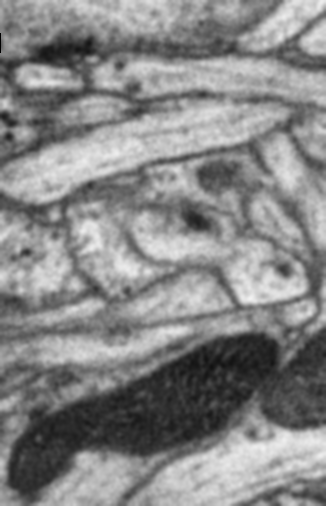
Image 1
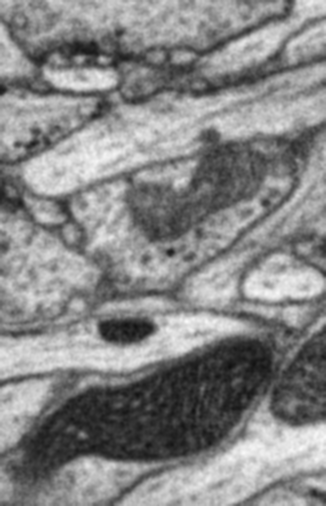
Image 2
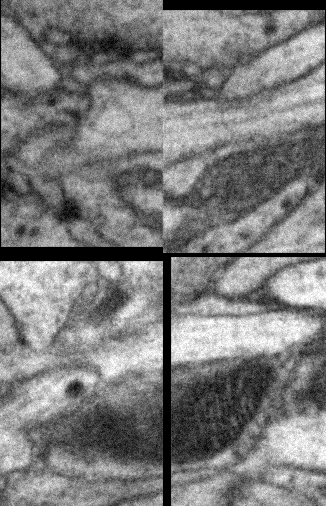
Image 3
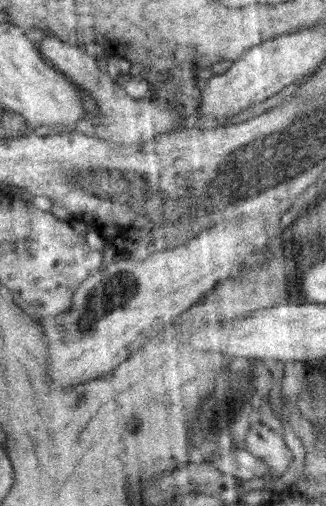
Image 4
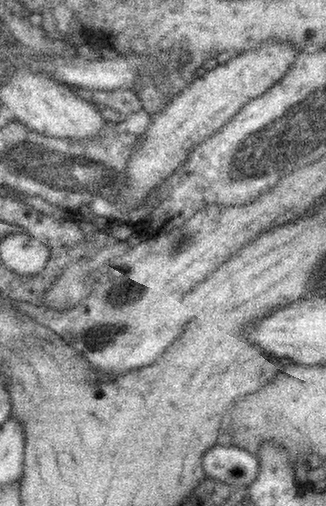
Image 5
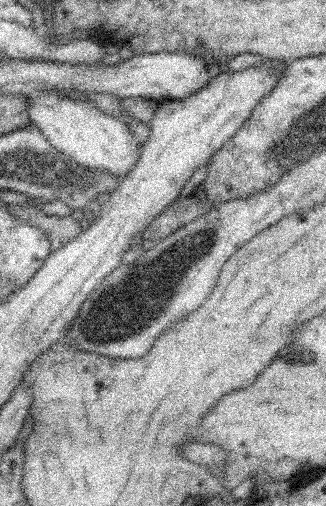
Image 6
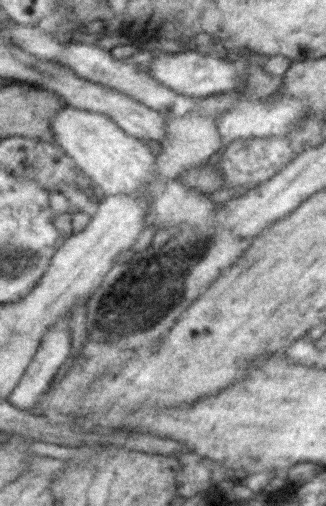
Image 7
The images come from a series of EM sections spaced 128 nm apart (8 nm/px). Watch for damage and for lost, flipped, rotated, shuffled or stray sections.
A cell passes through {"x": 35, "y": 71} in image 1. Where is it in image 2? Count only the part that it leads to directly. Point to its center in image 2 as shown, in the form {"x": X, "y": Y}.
{"x": 102, "y": 79}

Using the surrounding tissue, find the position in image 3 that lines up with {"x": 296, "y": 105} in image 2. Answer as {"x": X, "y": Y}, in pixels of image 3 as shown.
{"x": 294, "y": 114}

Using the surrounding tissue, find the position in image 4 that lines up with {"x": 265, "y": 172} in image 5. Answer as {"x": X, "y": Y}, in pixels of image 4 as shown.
{"x": 274, "y": 178}

